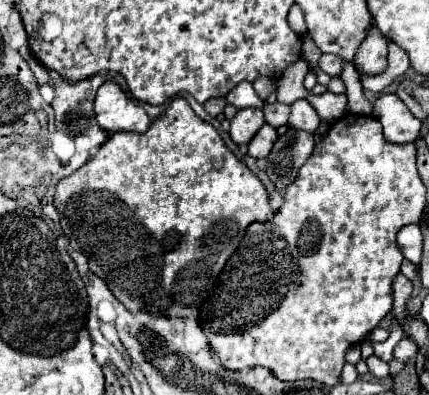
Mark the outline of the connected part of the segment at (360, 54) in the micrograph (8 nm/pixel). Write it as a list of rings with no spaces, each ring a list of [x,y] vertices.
[[[372,26],[368,30],[370,36],[364,38],[364,42],[360,44],[356,56],[354,56],[354,64],[358,66],[358,70],[366,72],[366,74],[378,74],[386,68],[388,60],[388,40],[382,36],[382,32],[378,32],[376,26]]]

